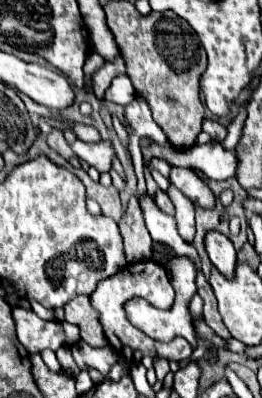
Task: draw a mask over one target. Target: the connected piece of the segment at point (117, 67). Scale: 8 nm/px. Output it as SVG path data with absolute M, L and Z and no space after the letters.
M119 56L115 62L103 64L103 66L91 76L91 80L93 80L93 94L97 96L97 100L103 102L105 90L109 88L111 80L113 80L117 74L121 74L121 72L125 72L125 62L123 62L123 58Z

